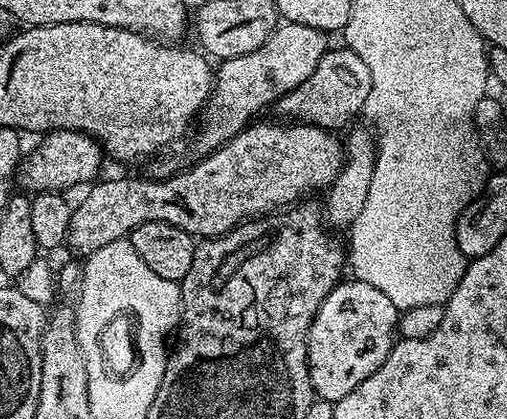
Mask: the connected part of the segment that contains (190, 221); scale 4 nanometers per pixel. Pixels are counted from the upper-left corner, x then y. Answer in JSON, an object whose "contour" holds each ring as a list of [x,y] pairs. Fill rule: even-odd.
{"contour":[[[260,121],[249,123],[245,129],[238,135],[234,135],[234,139],[230,139],[225,143],[221,149],[215,149],[214,152],[201,156],[200,162],[197,165],[189,167],[185,173],[180,171],[173,172],[171,177],[162,177],[159,179],[149,179],[144,177],[112,177],[109,181],[100,179],[95,182],[87,190],[88,194],[79,202],[75,202],[72,210],[72,218],[70,219],[70,227],[68,228],[68,240],[66,242],[67,248],[72,248],[74,252],[81,253],[81,258],[87,259],[94,251],[98,251],[102,247],[106,247],[106,243],[111,241],[118,241],[127,238],[134,227],[138,227],[147,221],[161,221],[162,223],[174,223],[174,227],[182,227],[182,231],[186,231],[190,236],[197,239],[207,239],[209,237],[217,237],[226,231],[230,231],[235,225],[240,225],[246,220],[254,217],[261,216],[273,211],[279,211],[285,207],[292,207],[297,204],[301,199],[307,198],[312,195],[315,189],[320,191],[327,190],[328,186],[332,184],[332,180],[340,173],[340,169],[344,166],[344,145],[342,144],[335,132],[331,129],[323,129],[317,125],[310,125],[307,123],[280,123],[284,125],[275,125],[272,121]]]}

